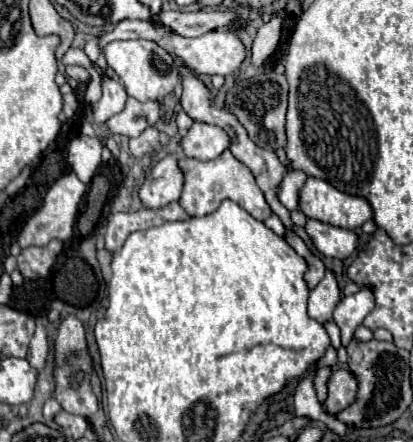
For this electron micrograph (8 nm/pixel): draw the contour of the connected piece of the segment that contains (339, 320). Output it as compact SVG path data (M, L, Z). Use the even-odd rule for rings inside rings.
M362 289L354 295L342 297L334 309L334 321L342 331L342 343L348 345L358 325L362 325L364 317L374 309L374 295L368 289Z

